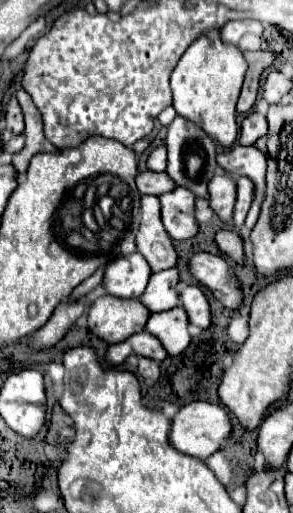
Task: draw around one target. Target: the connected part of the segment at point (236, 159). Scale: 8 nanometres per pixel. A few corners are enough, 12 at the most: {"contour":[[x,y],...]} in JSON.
{"contour":[[236,144],[218,154],[218,164],[232,176],[256,184],[246,216],[248,234],[266,196],[268,156],[256,146]]}

